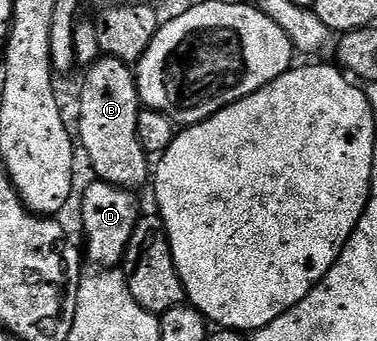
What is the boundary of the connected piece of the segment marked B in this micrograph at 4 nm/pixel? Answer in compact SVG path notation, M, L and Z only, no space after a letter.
M102 55L89 68L84 69L85 81L81 84L81 117L75 124L75 132L79 137L79 148L85 151L89 164L98 181L103 184L113 184L122 190L138 190L150 183L151 157L143 150L139 142L139 114L143 107L141 95L137 89L137 77L134 69L107 55Z

